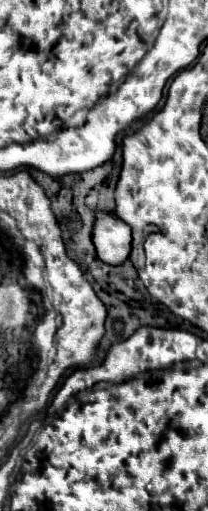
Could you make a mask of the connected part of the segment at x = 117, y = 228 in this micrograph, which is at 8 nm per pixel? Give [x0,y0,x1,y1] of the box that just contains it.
[92,211,132,265]

